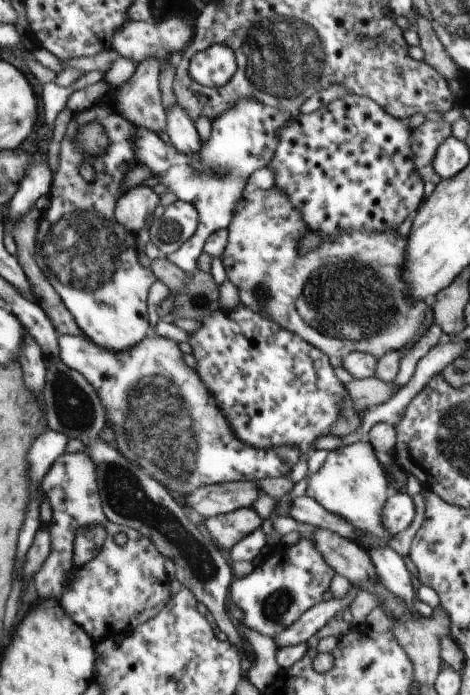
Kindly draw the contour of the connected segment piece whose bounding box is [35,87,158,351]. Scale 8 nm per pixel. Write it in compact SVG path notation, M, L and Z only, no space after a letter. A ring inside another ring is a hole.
M111 87L108 94L103 96L100 104L77 112L67 125L61 141L58 168L53 174L48 208L41 213L38 225L35 259L42 272L47 276L54 290L60 295L65 307L73 314L81 332L102 348L113 351L123 351L136 346L149 334L148 300L149 288L157 281L151 267L144 267L138 260L136 238L119 220L115 219L115 206L126 192L122 190L122 180L126 172L136 164L135 139L137 138L136 124L121 115L113 105L112 93L116 88ZM89 122L97 122L104 127L110 146L108 150L95 159L85 157L73 141L75 132L80 126ZM84 160L94 162L95 179L87 181L80 174L78 164Z

